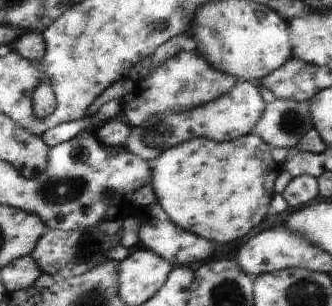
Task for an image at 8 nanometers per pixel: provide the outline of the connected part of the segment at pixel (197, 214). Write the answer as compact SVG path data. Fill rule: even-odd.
M248 134L229 142L194 138L171 147L155 159L151 164L149 184L156 194L157 202L175 224L184 231L212 239L217 244L226 244L242 239L248 231L262 223L274 195L274 181L281 170L282 166L272 157L272 147L261 136Z

